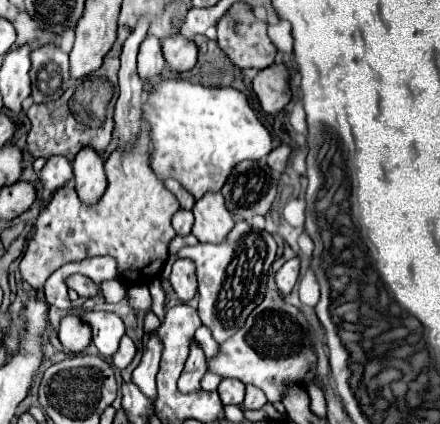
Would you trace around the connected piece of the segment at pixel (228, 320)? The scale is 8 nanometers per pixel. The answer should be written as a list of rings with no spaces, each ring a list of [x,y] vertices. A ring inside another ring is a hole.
[[[240,220],[220,244],[196,244],[182,248],[178,254],[168,257],[160,273],[160,279],[168,279],[173,263],[179,258],[190,258],[196,264],[198,276],[198,314],[218,344],[232,338],[246,322],[250,312],[262,302],[268,270],[276,258],[276,242],[266,230],[256,230],[248,222]]]

